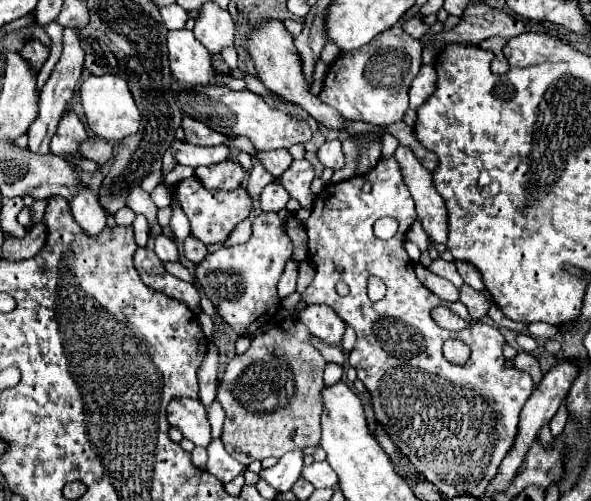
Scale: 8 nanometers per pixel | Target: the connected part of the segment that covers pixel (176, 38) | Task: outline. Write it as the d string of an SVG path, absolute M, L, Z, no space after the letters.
M188 29L168 33L170 69L178 83L184 85L226 85L234 90L246 88L243 79L228 79L212 67L212 55Z

